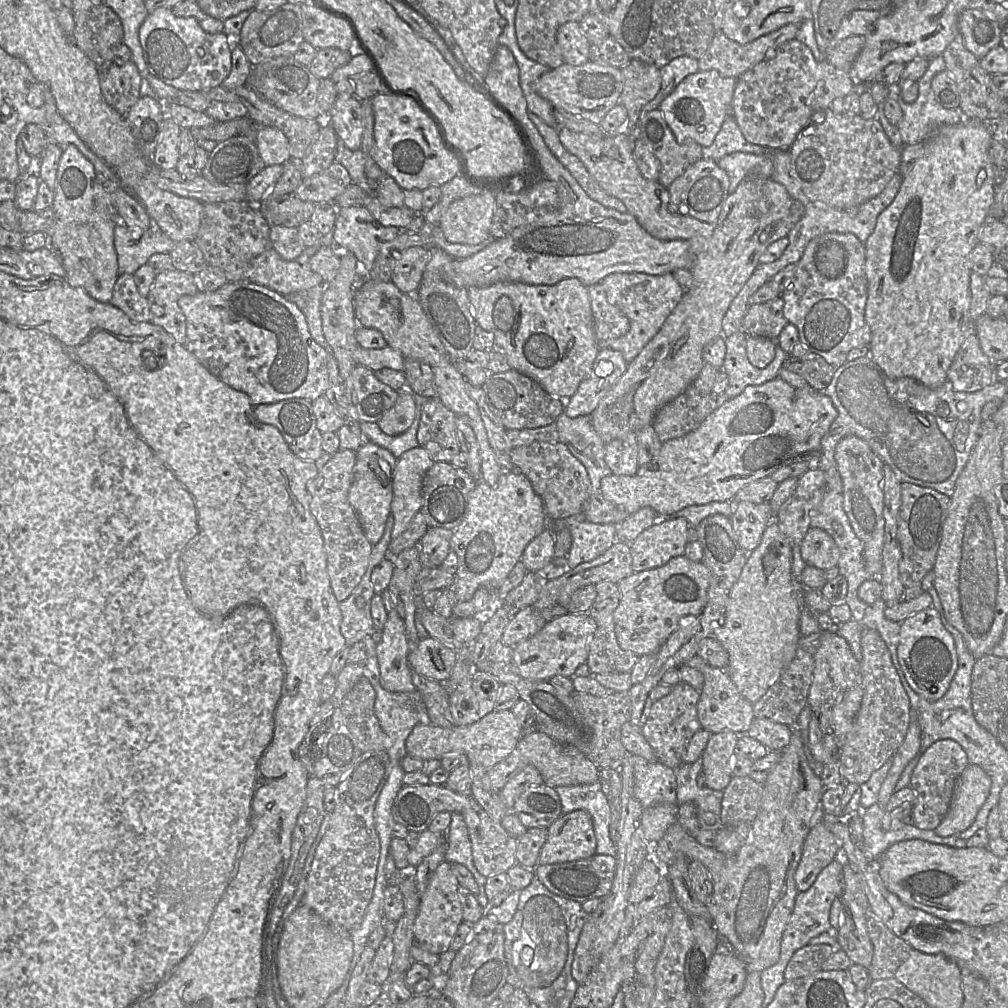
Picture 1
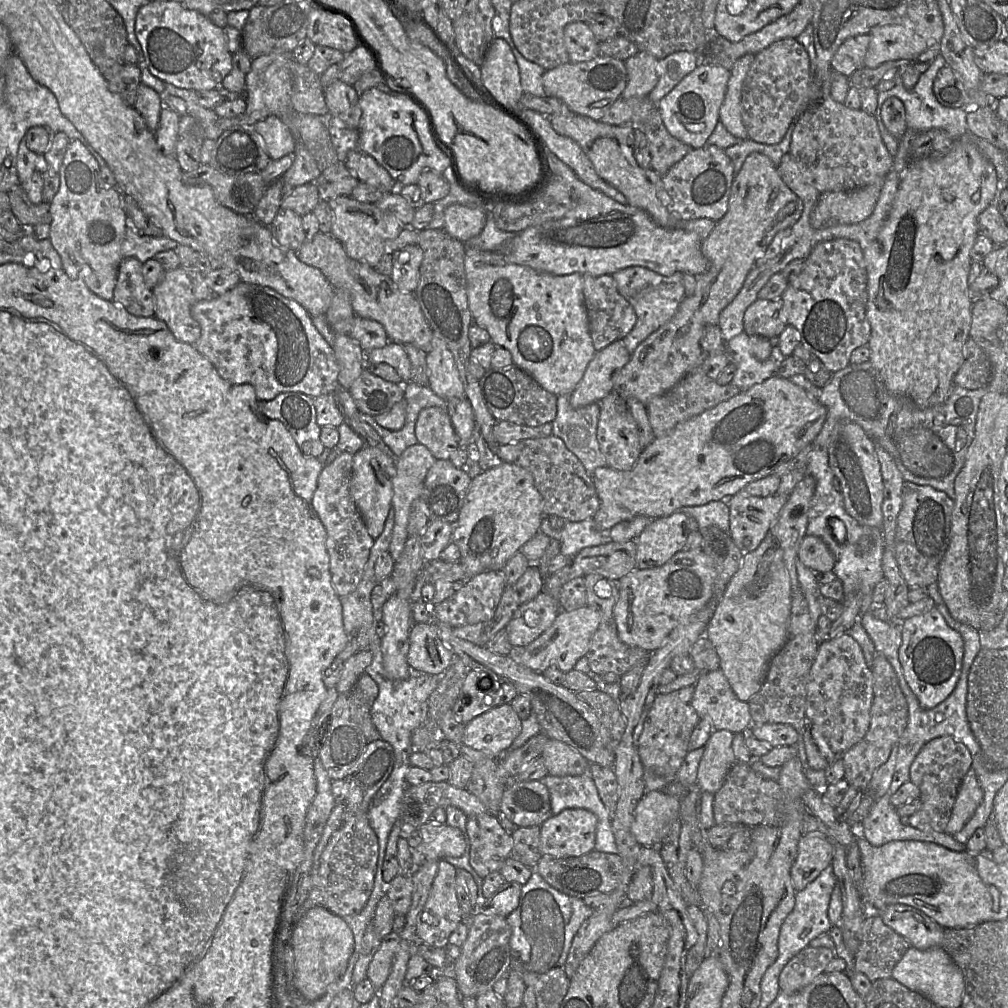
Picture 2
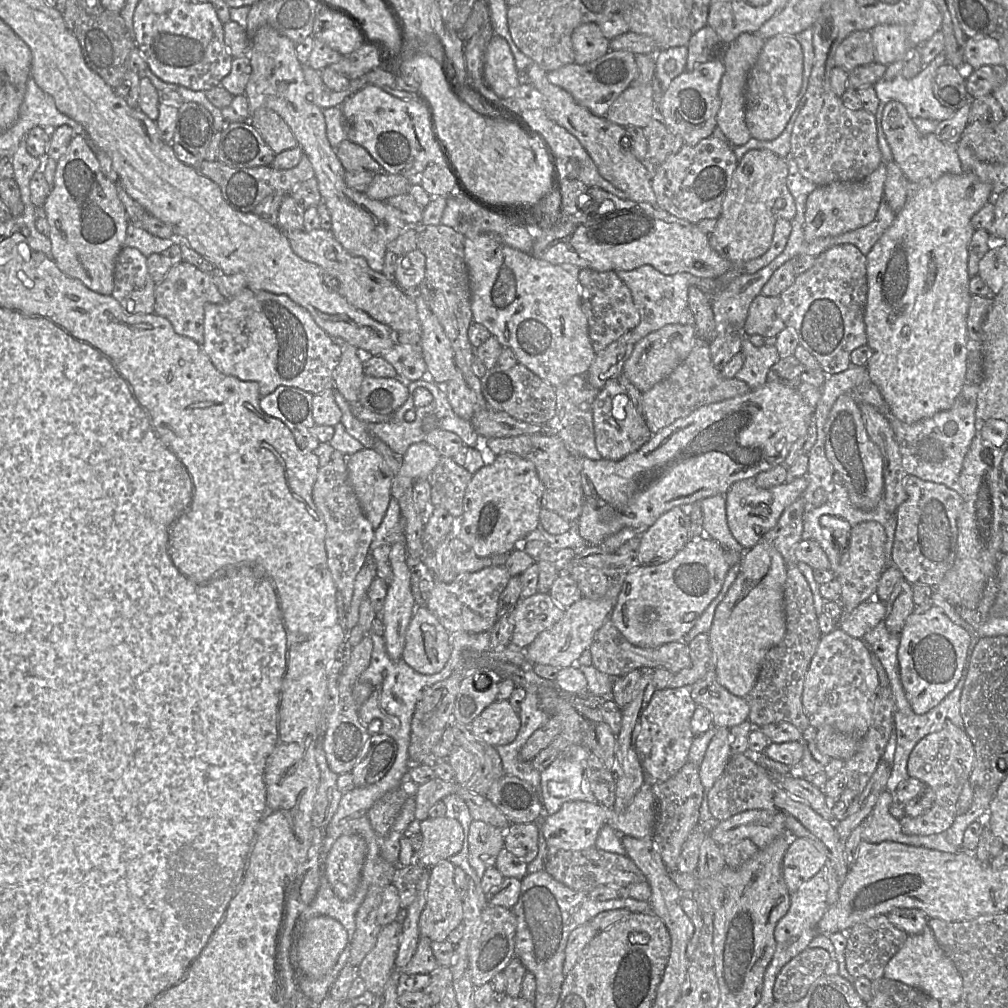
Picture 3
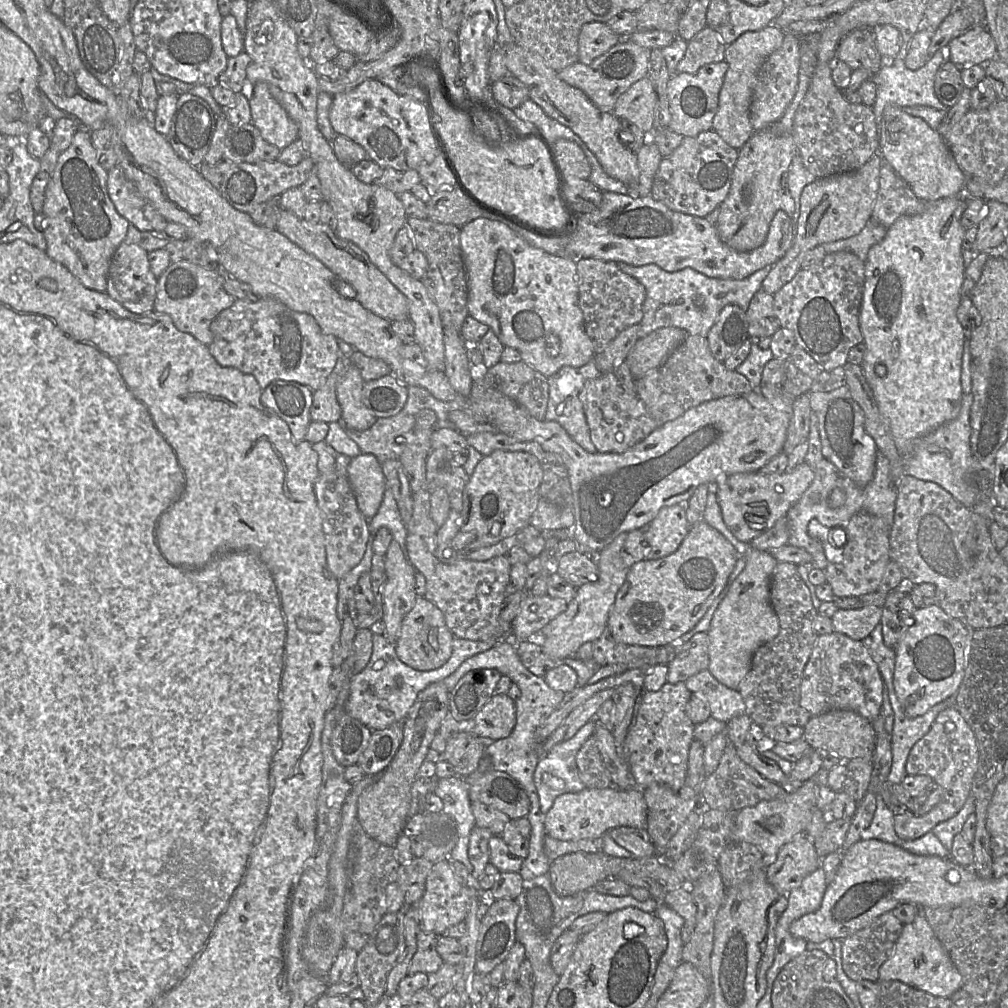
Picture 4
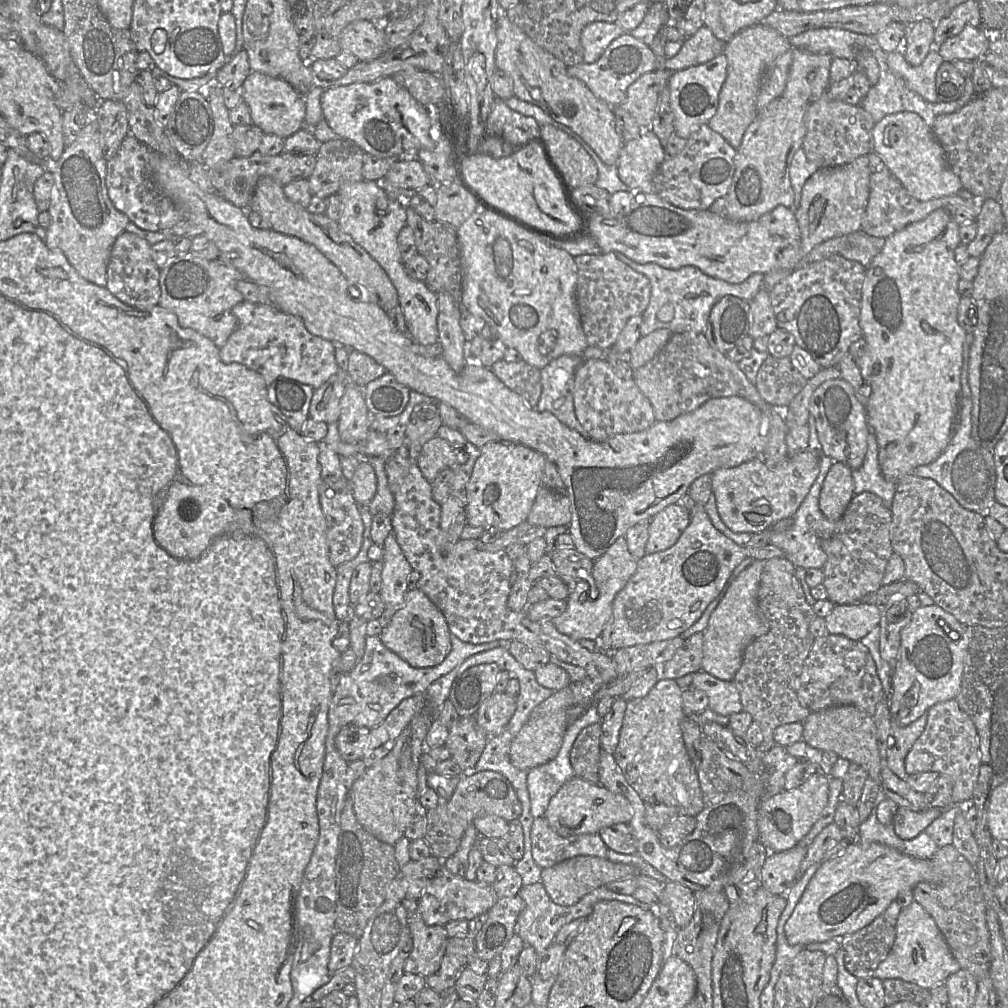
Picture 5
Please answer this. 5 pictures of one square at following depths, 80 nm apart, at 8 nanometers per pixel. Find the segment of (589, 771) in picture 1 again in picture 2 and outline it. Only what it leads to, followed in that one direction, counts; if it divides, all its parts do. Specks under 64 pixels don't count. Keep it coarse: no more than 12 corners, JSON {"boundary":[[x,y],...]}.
{"boundary":[[548,739],[541,757],[548,774],[579,776],[590,762]]}

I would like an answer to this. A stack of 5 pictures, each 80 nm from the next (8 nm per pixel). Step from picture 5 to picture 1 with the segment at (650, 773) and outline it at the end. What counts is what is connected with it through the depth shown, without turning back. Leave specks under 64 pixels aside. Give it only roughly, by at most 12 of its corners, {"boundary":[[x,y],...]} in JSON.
{"boundary":[[685,682],[653,703],[641,732],[657,762],[683,763],[702,728]]}

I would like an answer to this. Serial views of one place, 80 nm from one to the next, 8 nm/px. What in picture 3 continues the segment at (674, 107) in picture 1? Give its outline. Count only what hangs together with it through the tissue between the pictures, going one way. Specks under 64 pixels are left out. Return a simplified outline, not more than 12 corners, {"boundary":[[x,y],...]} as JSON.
{"boundary":[[725,65],[681,73],[657,117],[693,146],[712,136]]}

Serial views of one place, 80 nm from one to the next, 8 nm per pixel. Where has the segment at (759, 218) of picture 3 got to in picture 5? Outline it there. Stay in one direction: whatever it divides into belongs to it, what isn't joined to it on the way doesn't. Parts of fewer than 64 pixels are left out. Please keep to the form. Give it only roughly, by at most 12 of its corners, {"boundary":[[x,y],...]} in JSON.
{"boundary":[[793,47],[734,157],[723,215],[791,207],[789,169],[834,57]]}

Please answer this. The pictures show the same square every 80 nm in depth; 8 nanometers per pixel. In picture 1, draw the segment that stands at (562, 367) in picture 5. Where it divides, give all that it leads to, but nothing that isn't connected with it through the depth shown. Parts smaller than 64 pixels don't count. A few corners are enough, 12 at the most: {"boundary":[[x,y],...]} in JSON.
{"boundary":[[590,414],[555,420],[559,441],[586,468],[593,493],[612,471]]}

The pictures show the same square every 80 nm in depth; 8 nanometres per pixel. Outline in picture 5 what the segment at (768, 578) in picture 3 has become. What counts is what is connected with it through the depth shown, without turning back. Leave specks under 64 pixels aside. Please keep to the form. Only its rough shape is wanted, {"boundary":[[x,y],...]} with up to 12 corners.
{"boundary":[[765,560],[732,582],[704,633],[702,670],[733,681],[768,632],[758,607]]}

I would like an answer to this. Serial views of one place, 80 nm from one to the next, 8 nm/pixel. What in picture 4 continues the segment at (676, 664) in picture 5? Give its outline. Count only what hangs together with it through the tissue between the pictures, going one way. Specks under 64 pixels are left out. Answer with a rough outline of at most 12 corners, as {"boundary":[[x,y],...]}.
{"boundary":[[707,632],[676,644],[667,681],[685,682],[709,666]]}

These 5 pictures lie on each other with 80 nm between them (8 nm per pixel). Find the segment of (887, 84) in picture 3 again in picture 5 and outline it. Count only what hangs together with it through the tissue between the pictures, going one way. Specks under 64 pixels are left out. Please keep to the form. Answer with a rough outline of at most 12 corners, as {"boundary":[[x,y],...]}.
{"boundary":[[934,47],[918,66],[901,49],[887,54],[890,70],[908,89],[940,101],[936,74],[943,62]]}

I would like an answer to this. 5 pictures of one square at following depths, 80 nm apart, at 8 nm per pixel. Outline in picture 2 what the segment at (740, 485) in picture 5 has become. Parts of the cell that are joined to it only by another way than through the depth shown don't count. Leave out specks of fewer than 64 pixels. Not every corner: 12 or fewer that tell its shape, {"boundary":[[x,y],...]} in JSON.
{"boundary":[[789,496],[728,501],[730,535],[743,553],[762,542]]}

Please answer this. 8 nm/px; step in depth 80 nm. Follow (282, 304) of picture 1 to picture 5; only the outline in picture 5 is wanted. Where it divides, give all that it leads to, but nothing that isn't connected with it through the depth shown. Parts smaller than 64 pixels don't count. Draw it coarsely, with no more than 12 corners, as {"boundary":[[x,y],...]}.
{"boundary":[[247,300],[219,348],[224,363],[317,389],[335,344],[299,317]]}

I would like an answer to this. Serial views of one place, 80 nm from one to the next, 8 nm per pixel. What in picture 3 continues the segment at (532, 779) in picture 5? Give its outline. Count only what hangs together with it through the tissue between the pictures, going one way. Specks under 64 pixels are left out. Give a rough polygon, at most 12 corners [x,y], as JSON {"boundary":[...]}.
{"boundary":[[572,744],[540,772],[544,815],[598,802],[586,747]]}

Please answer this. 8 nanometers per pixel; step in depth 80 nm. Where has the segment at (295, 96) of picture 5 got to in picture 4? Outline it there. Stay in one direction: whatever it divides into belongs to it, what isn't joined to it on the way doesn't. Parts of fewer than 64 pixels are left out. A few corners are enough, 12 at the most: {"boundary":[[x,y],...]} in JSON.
{"boundary":[[266,82],[242,94],[251,123],[282,150],[298,138],[297,125]]}

